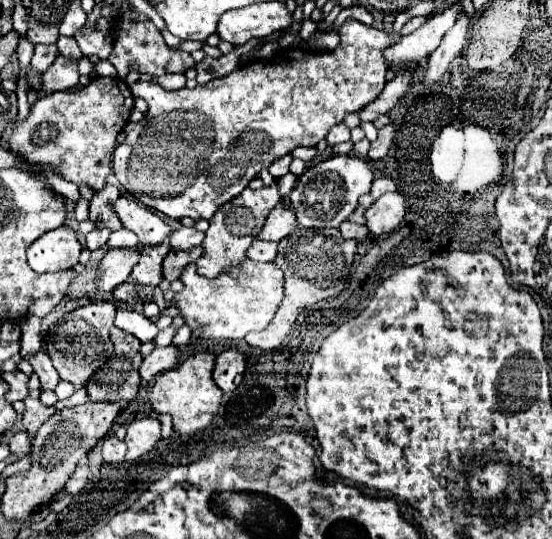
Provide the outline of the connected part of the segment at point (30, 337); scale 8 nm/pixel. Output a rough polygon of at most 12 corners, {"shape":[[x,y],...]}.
{"shape":[[41,319],[21,321],[20,355],[25,360],[41,350]]}

